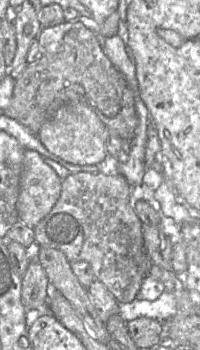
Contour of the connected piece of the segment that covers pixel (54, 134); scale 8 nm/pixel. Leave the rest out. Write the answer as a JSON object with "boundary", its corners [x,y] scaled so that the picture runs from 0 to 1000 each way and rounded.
{"boundary":[[[340,291],[295,306],[210,354],[185,391],[245,434],[355,469],[480,471],[535,451],[540,366],[435,291]]]}

